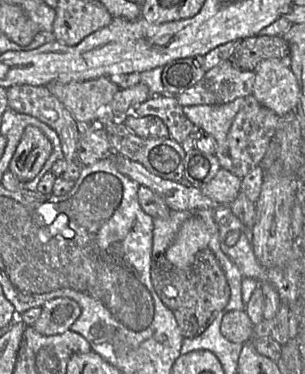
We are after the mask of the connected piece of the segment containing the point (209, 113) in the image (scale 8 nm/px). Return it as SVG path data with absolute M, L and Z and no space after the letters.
M240 97L225 104L183 106L183 111L197 129L211 134L220 145L226 140L245 99L246 97Z

